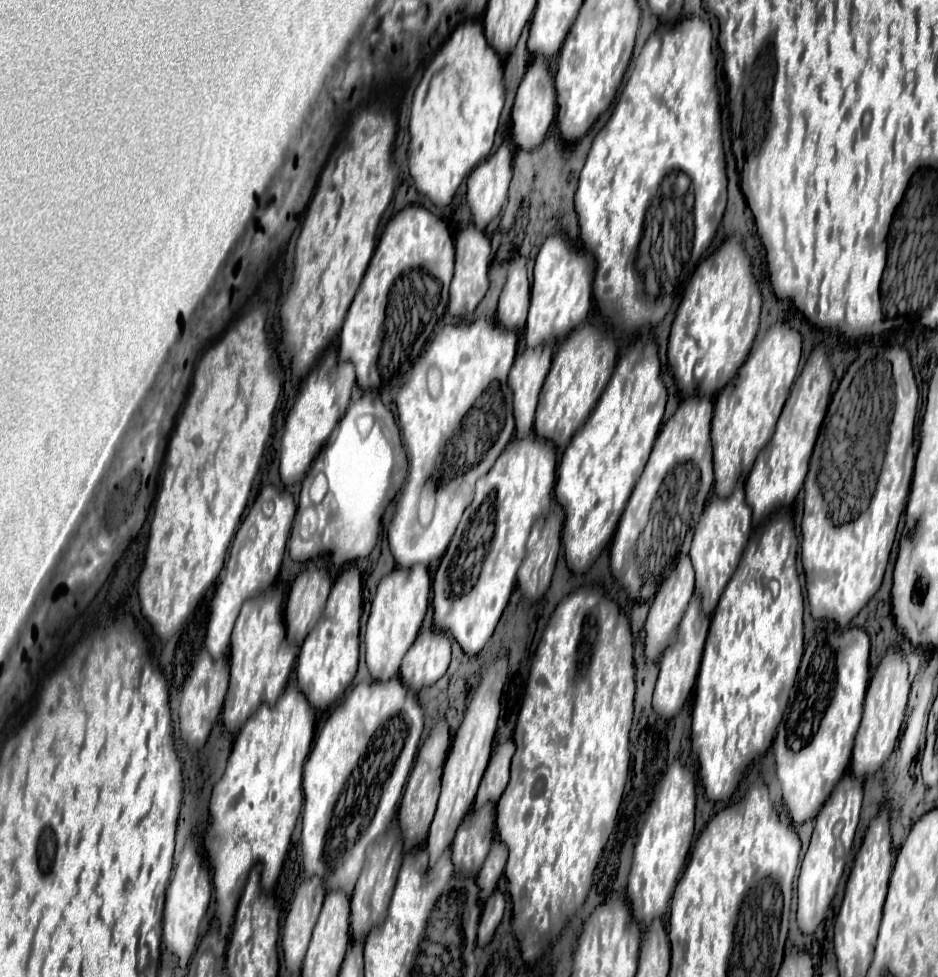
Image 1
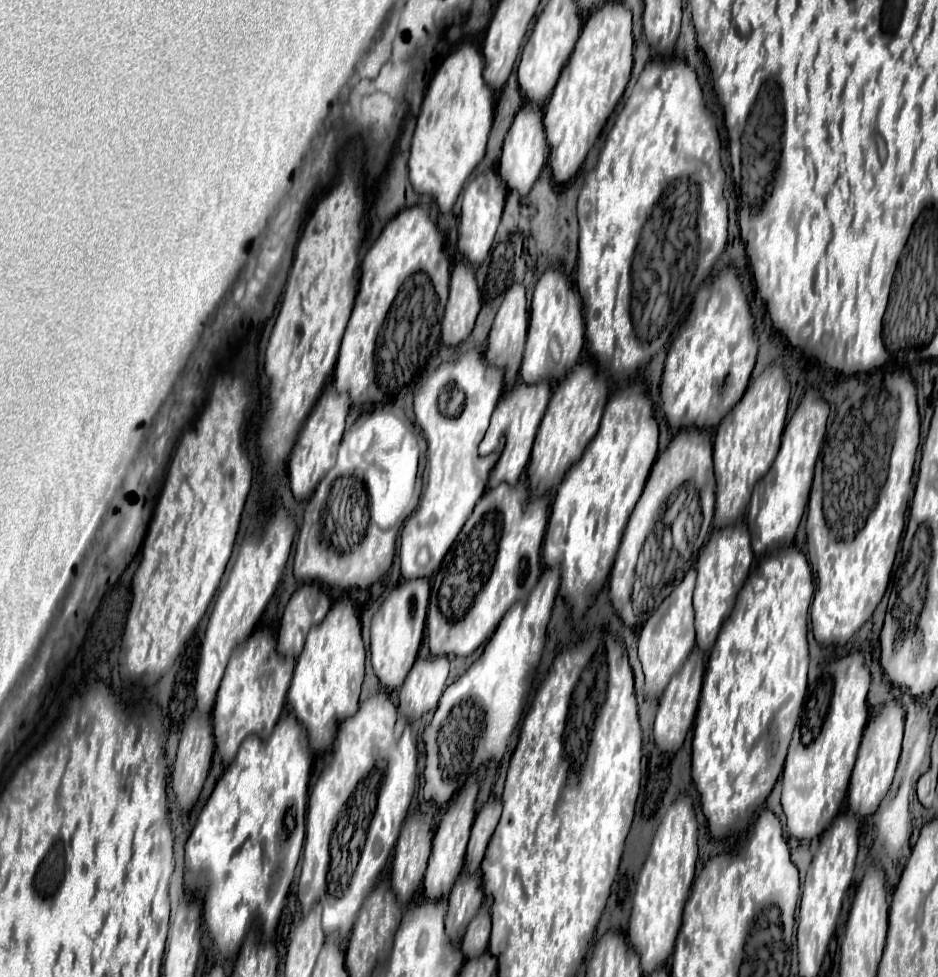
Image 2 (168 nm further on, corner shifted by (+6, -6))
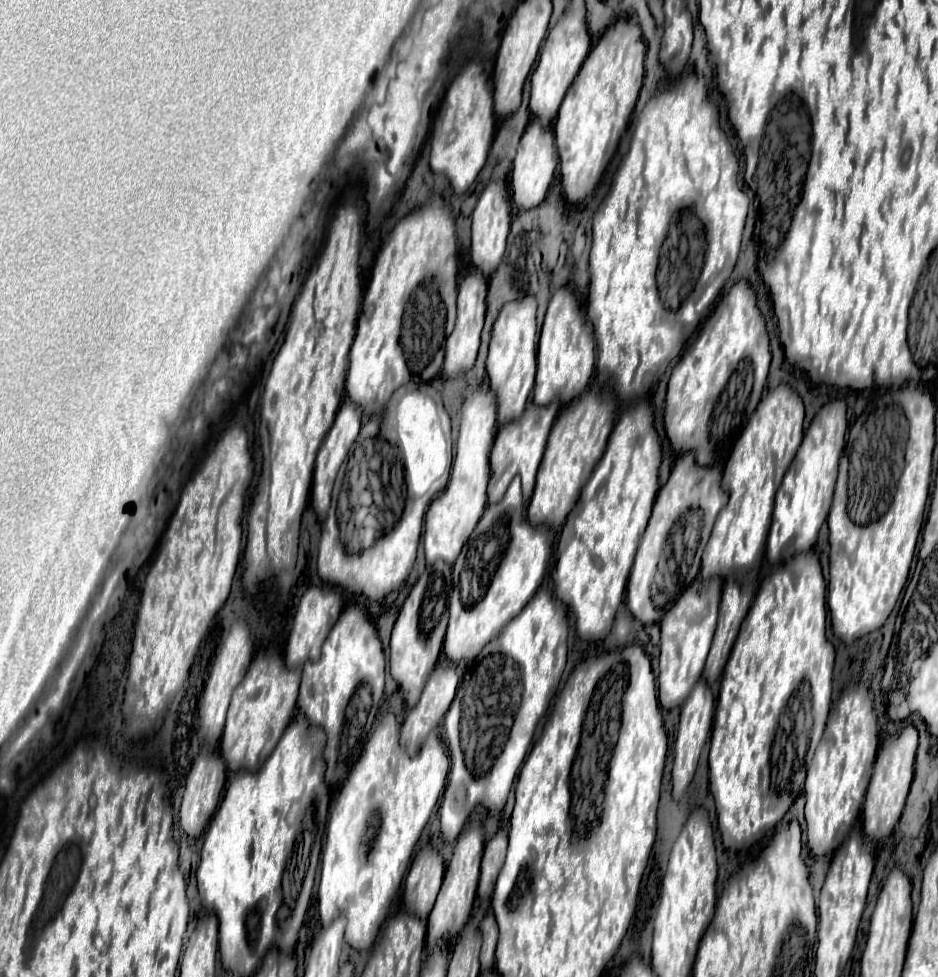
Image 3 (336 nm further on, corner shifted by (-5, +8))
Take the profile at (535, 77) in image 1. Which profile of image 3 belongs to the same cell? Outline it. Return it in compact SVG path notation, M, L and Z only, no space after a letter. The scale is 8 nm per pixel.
M533 119L533 121L529 121L529 125L519 141L517 155L513 161L513 171L511 171L513 203L519 209L537 207L543 201L543 197L553 181L555 169L557 169L557 145L555 145L553 131L551 131L551 127L543 127L537 119Z

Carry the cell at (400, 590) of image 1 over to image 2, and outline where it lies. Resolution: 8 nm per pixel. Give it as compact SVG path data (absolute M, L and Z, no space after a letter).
M412 579L400 583L382 603L378 613L372 619L372 667L378 675L380 685L390 691L398 691L414 665L418 647L422 643L422 633L426 625L426 609L430 599L428 579Z

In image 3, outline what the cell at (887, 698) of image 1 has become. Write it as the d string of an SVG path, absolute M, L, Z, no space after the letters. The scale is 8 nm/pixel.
M905 721L903 729L897 737L889 737L887 741L883 741L877 751L873 775L871 775L865 803L863 803L863 827L865 827L867 837L875 843L885 841L893 833L893 827L897 825L897 821L901 817L901 811L903 811L903 805L907 799L907 791L909 791L911 779L913 779L915 751L917 751L917 729L909 721Z

